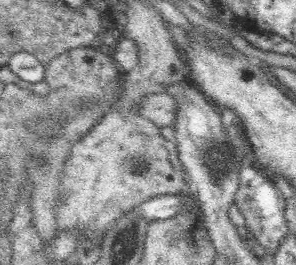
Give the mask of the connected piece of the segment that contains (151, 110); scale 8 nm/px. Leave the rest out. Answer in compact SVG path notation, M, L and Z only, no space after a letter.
M167 90L146 95L138 105L140 115L160 128L174 125L177 108L178 101Z

